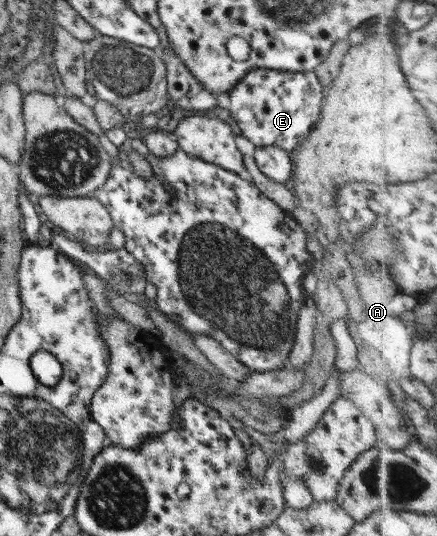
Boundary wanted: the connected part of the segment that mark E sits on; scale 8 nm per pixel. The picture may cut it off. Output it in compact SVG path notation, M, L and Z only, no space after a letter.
M255 69L229 92L229 111L241 134L256 147L277 145L291 154L309 135L321 112L325 88L315 71L285 72Z

